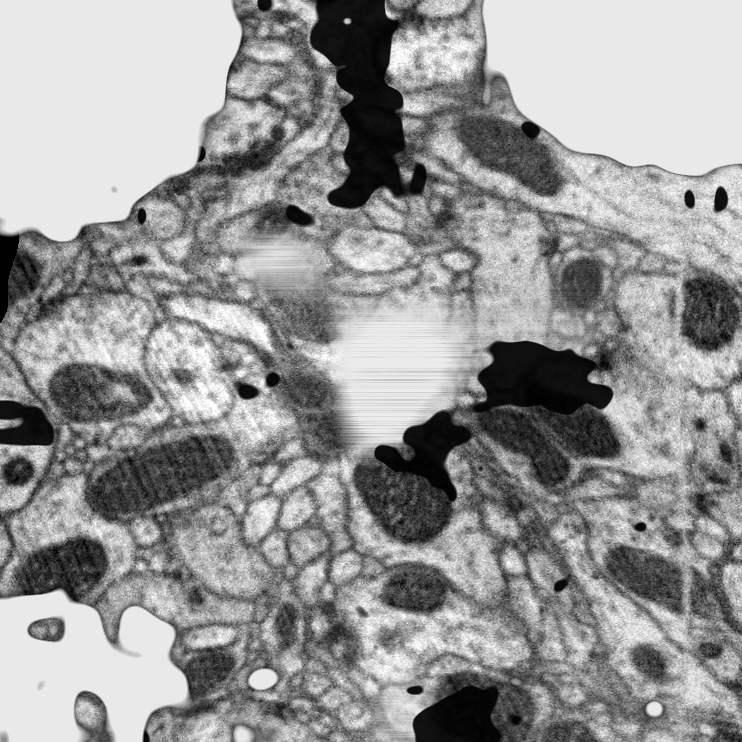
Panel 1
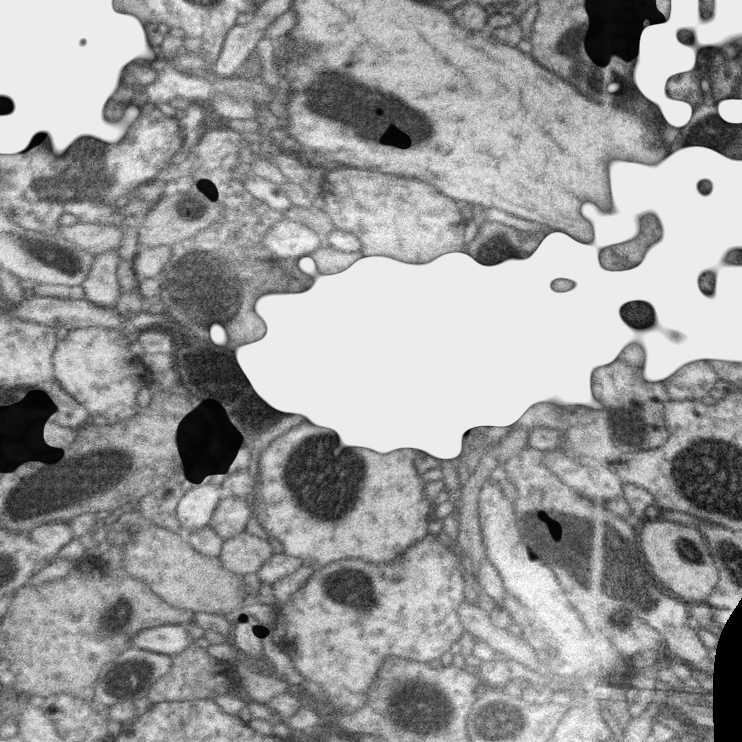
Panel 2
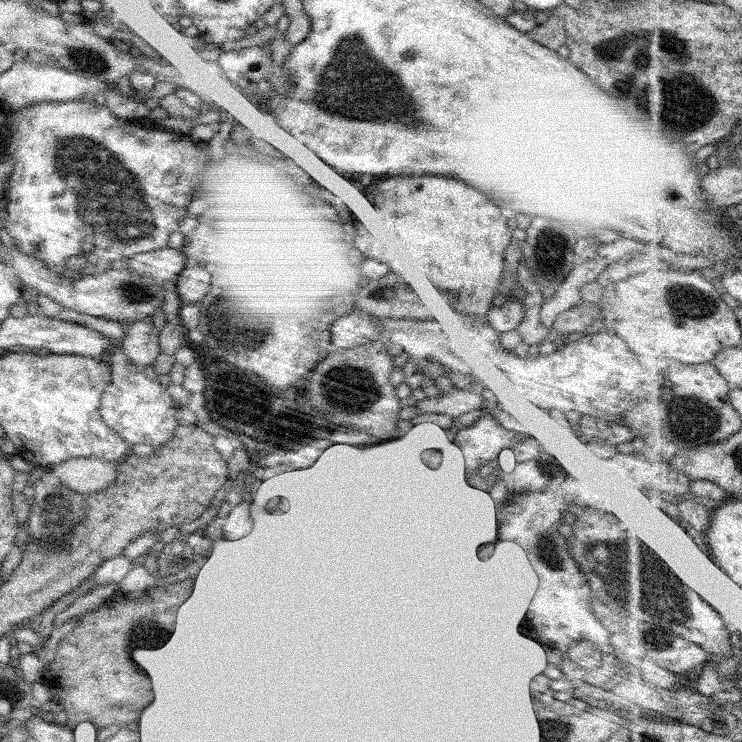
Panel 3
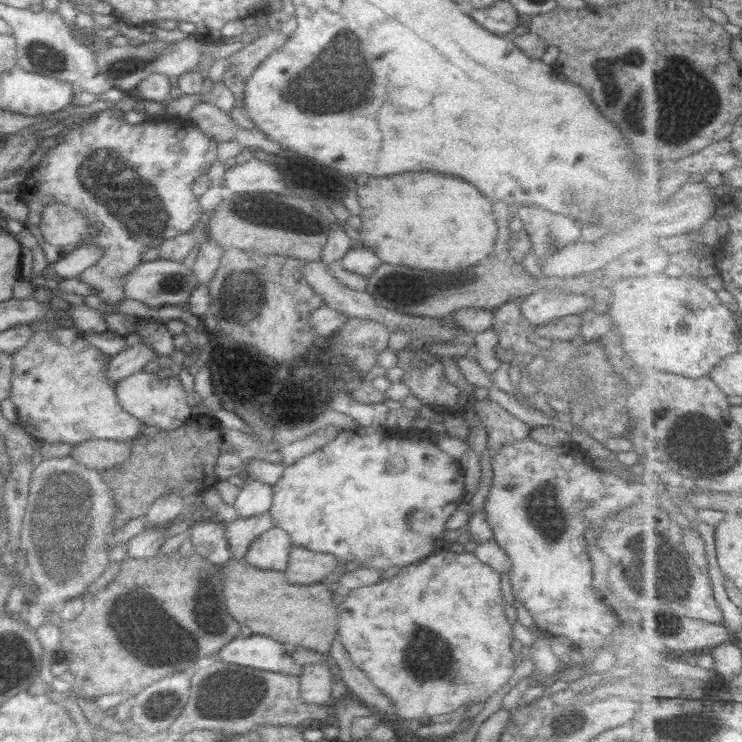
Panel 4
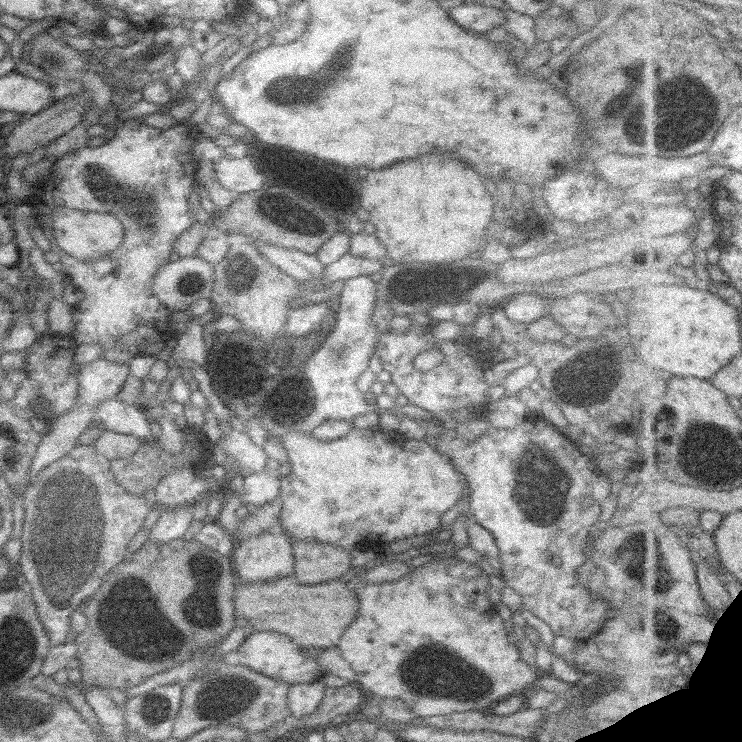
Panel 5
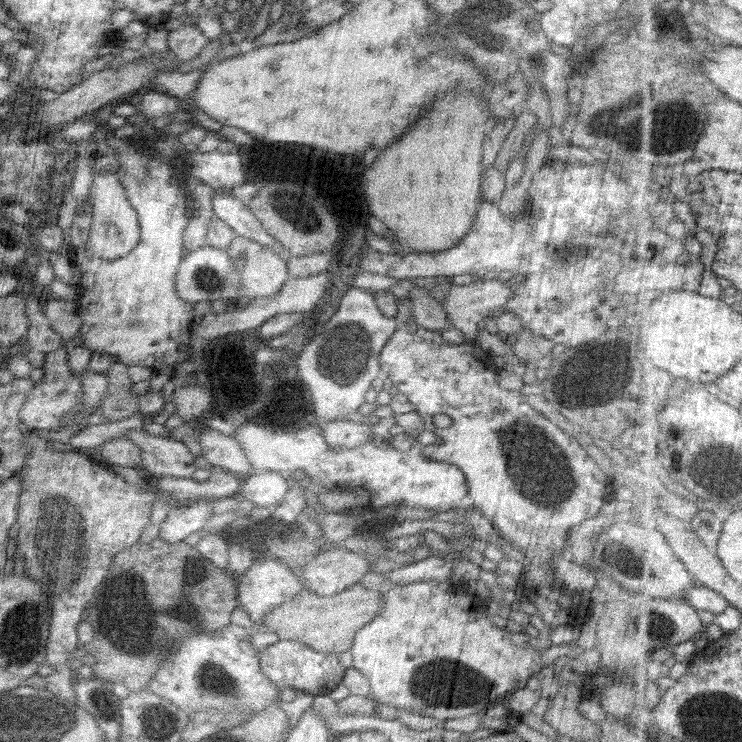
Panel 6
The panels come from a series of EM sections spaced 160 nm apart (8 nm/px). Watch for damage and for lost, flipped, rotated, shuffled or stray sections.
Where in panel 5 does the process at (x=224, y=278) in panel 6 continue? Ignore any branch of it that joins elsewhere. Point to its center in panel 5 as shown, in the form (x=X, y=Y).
(x=176, y=285)

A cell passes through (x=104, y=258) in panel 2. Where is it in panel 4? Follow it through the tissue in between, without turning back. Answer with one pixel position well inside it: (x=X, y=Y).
(x=131, y=360)

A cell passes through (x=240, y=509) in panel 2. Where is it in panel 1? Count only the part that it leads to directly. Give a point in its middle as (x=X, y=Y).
(x=296, y=507)

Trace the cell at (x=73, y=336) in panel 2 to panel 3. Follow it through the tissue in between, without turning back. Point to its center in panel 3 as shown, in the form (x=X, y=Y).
(x=135, y=405)

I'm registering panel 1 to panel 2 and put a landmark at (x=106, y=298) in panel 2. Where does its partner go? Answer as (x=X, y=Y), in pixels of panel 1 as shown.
(x=201, y=291)

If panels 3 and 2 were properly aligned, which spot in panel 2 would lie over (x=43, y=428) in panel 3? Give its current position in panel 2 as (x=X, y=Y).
(x=3, y=391)

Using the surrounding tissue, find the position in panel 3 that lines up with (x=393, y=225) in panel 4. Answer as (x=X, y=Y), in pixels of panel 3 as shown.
(x=404, y=221)

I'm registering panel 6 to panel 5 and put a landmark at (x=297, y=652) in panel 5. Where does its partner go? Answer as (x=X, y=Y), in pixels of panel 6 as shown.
(x=306, y=663)

